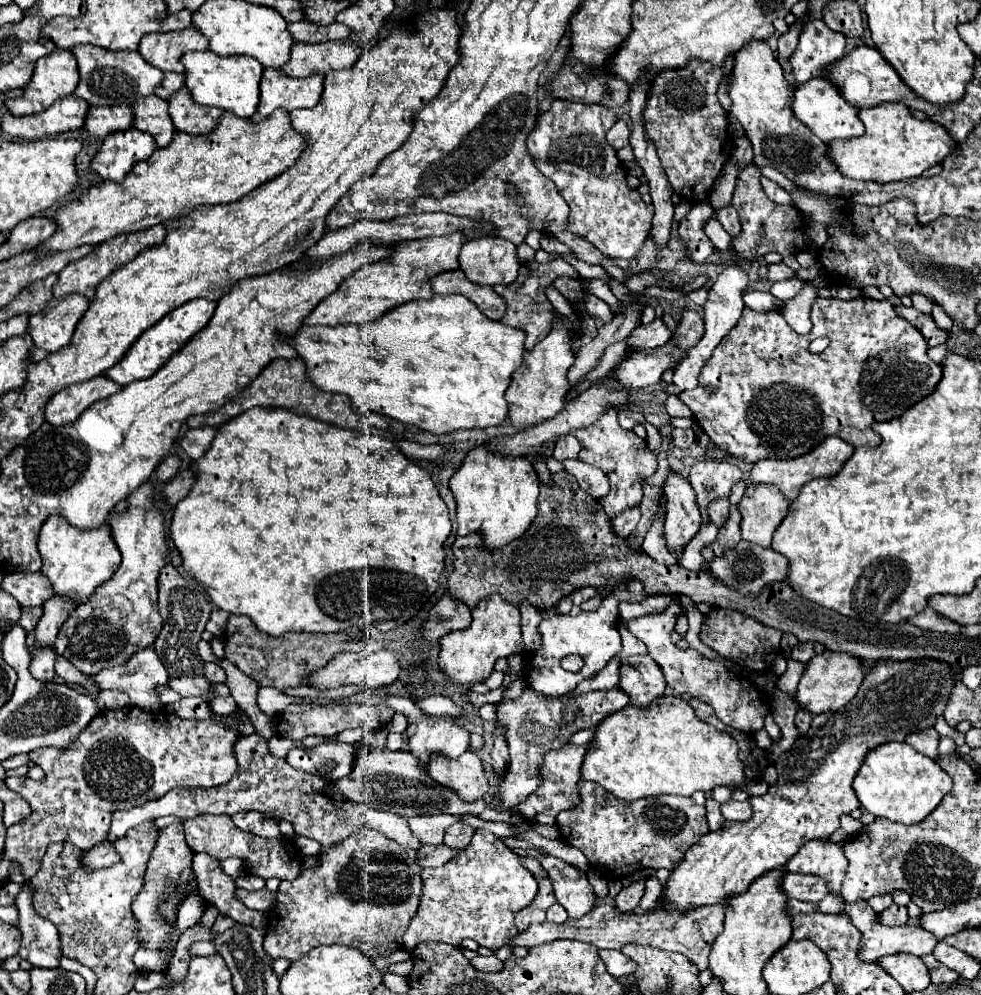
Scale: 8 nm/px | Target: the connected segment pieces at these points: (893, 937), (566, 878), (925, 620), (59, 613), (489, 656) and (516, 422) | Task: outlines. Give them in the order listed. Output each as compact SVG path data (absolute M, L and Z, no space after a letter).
M858 901L854 905L846 905L844 911L850 915L854 927L862 933L862 941L860 941L860 949L858 949L858 957L866 963L876 963L880 957L886 955L896 955L896 953L910 953L910 955L926 955L932 953L934 945L938 943L934 939L932 933L924 931L922 927L912 927L912 925L902 925L902 927L884 927L878 923L876 913L870 909L870 905L866 901Z
M544 857L542 867L548 871L558 903L568 911L568 917L584 917L596 905L596 893L586 879L586 873L556 857Z
M924 609L922 613L918 613L918 617L910 617L908 621L910 625L916 625L920 629L926 629L926 631L938 631L938 633L958 633L958 623L934 613L932 609Z
M52 597L50 601L44 603L44 615L42 619L38 621L34 633L28 633L26 637L26 647L28 647L28 653L30 657L34 657L34 649L30 649L30 637L34 637L34 641L38 641L38 645L54 645L56 641L56 635L62 627L62 623L66 621L66 617L74 611L76 607L66 601L66 599L60 599L60 597Z
M490 595L488 599L482 599L472 609L472 619L474 621L468 629L448 633L440 639L440 655L438 655L438 667L448 677L448 681L468 689L472 689L472 685L476 683L484 683L490 677L496 659L524 653L520 611L508 601L504 601L500 595Z
M556 319L552 331L546 335L542 343L538 343L532 351L526 353L522 367L512 375L512 383L506 391L508 401L508 419L518 429L528 429L556 417L566 403L566 393L570 389L566 371L574 363L574 353L570 349L570 333L564 329L562 321Z

